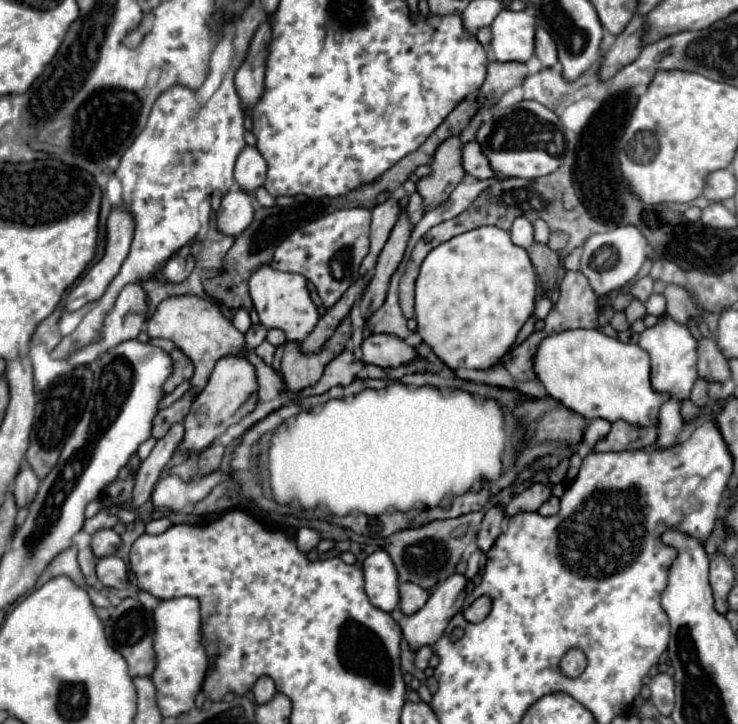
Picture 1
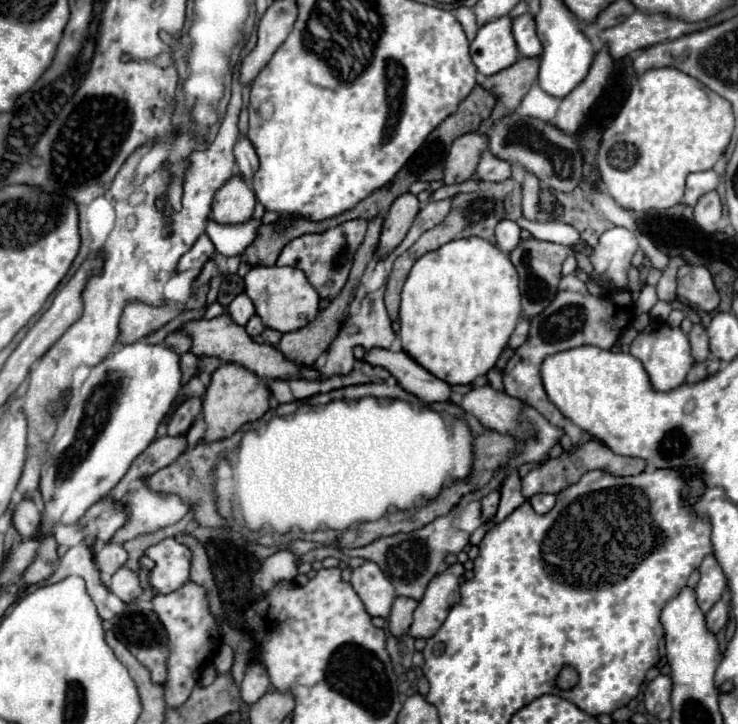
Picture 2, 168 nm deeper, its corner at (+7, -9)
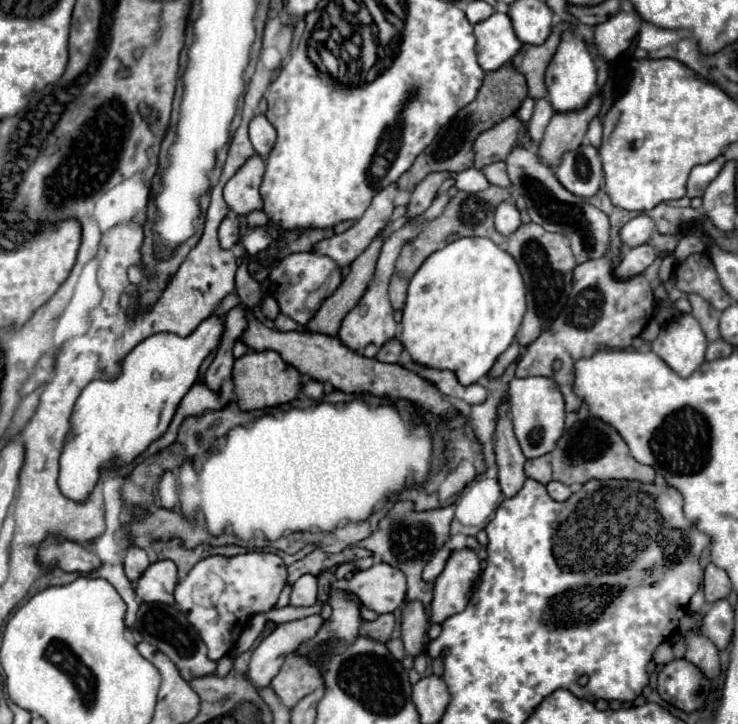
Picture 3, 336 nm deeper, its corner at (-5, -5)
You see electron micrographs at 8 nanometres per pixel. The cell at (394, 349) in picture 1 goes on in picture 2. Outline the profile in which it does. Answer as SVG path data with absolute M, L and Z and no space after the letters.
M374 347L366 351L364 361L370 365L378 365L388 369L396 381L400 383L402 389L408 393L416 395L418 399L426 403L440 401L440 391L442 391L442 401L450 399L450 385L446 381L440 381L434 377L430 371L426 371L422 365L418 365L412 357L408 357L406 351L390 351L382 347Z

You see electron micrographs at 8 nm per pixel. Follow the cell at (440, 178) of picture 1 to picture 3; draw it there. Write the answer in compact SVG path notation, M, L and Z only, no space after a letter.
M512 115L478 135L474 143L474 167L482 169L494 161L504 161L510 151L520 145L530 149L534 143L526 131L526 125L516 115Z

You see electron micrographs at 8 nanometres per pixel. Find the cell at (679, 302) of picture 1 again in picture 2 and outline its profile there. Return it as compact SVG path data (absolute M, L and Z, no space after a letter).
M670 259L670 265L668 269L662 273L658 285L656 285L656 291L658 291L658 299L660 301L668 301L668 303L674 303L678 297L676 297L676 271L678 267L684 265L682 259Z

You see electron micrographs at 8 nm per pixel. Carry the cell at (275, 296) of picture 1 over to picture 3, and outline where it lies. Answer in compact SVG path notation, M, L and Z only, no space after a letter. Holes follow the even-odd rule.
M292 253L288 257L284 257L278 267L274 267L270 271L270 293L276 297L276 301L280 303L280 311L288 317L292 317L298 325L308 325L308 321L312 319L312 315L316 313L318 305L312 309L308 305L308 299L314 291L318 289L324 289L324 295L320 299L320 303L340 285L342 281L342 271L340 267L336 265L334 259L326 257L326 255L318 255L318 253ZM288 285L288 287L286 287Z

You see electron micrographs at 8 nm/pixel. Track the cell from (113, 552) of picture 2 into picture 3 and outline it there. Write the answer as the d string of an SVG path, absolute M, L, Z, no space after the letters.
M132 545L132 547L128 549L126 561L124 561L126 577L128 577L132 583L136 583L136 581L142 577L142 573L146 571L146 567L148 567L150 563L152 563L152 561L148 559L148 553L146 553L142 547Z

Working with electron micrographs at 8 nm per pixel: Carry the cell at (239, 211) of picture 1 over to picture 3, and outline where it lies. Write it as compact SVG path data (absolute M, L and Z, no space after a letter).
M252 155L238 171L236 175L226 183L224 187L224 201L228 207L238 215L248 215L250 211L262 209L262 197L260 197L260 183L264 177L264 159L260 155Z

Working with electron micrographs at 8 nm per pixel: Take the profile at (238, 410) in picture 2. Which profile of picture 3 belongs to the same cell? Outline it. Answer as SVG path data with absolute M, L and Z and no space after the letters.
M252 351L236 359L234 363L234 385L236 385L236 403L242 411L266 409L290 403L298 397L302 389L302 375L296 367L288 365L276 351Z

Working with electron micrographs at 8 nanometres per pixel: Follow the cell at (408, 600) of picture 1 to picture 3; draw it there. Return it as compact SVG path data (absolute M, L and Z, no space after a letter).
M408 603L402 617L402 641L410 657L424 651L424 635L428 631L428 617L422 603Z

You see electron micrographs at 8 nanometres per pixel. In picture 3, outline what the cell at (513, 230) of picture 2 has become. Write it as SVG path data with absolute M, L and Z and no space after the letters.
M500 203L496 207L494 213L494 225L502 235L510 235L512 231L516 231L516 227L520 227L520 213L516 209L516 205L512 203Z

